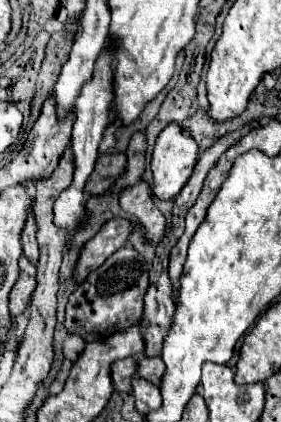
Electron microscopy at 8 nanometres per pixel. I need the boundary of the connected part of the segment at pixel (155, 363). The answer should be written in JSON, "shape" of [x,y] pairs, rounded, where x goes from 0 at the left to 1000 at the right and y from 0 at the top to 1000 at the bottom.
{"shape":[[[491,848],[491,891],[520,896],[527,905],[548,905],[555,915],[577,910],[577,886],[591,882],[591,867],[577,848]]]}

